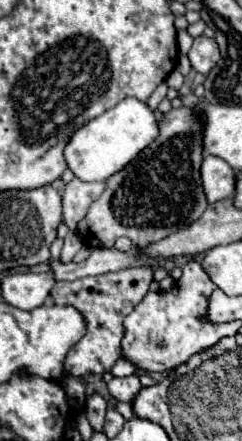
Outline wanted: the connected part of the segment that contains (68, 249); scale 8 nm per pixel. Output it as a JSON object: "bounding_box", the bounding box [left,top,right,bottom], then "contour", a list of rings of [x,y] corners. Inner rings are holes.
{"bounding_box":[59,232,83,262],"contour":[[[69,232],[69,234],[65,236],[65,246],[63,246],[63,250],[61,250],[59,260],[61,260],[61,262],[71,262],[73,256],[75,256],[81,248],[83,248],[83,242],[81,242],[79,234],[77,234],[77,232]]]}

